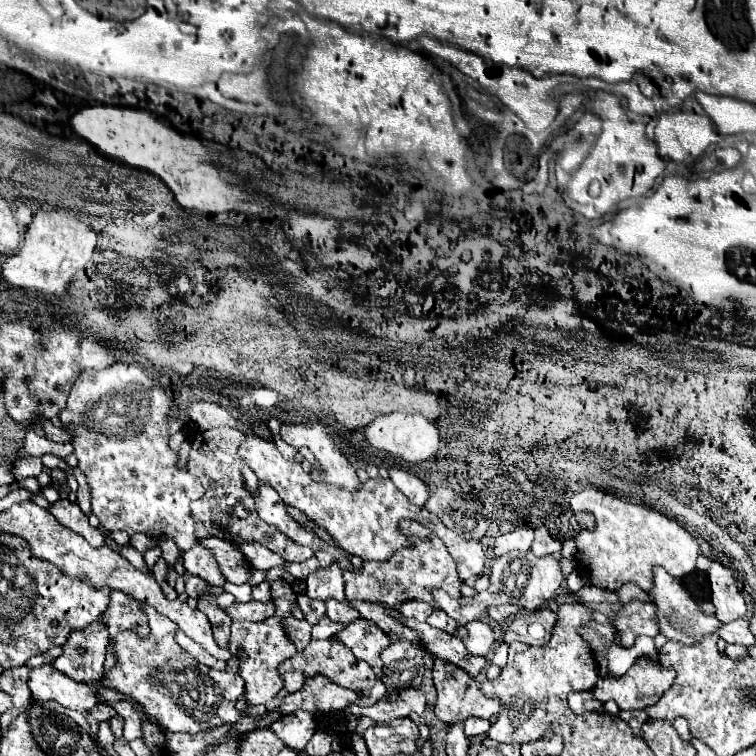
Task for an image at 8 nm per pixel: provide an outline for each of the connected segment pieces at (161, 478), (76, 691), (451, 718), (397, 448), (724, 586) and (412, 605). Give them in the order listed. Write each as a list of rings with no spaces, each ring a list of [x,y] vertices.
[[[115,364],[105,370],[85,370],[75,380],[67,408],[61,412],[63,428],[73,434],[75,456],[79,470],[85,474],[91,488],[91,510],[101,524],[111,530],[123,530],[129,536],[149,532],[149,536],[169,536],[175,540],[179,550],[189,550],[195,536],[195,520],[191,516],[191,502],[205,494],[203,484],[189,474],[187,468],[179,468],[175,454],[169,448],[169,418],[173,414],[173,398],[157,386],[151,376],[137,364]]]
[[[43,664],[41,668],[31,670],[29,690],[37,700],[57,700],[61,706],[81,714],[87,714],[97,704],[91,686],[67,678],[53,664]]]
[[[435,658],[433,662],[433,682],[437,688],[437,704],[435,704],[435,716],[445,722],[445,724],[461,724],[465,722],[469,716],[479,716],[479,718],[493,718],[495,714],[499,714],[501,704],[497,702],[497,698],[489,698],[485,696],[477,682],[461,668]]]
[[[391,412],[391,414],[383,414],[383,416],[375,418],[367,426],[367,442],[377,450],[403,458],[407,462],[423,462],[423,460],[429,460],[431,456],[435,456],[435,452],[439,450],[439,430],[437,430],[437,424],[429,422],[421,414],[413,416],[413,414]]]
[[[713,558],[709,560],[711,560],[711,566],[707,570],[707,576],[713,592],[711,600],[717,608],[715,616],[721,622],[733,622],[737,618],[743,618],[747,614],[747,604],[733,582],[733,572],[725,568],[719,560],[713,560]]]
[[[407,600],[407,604],[401,604],[399,612],[407,618],[417,618],[419,622],[425,622],[425,618],[433,612],[433,604],[425,604],[423,600]]]

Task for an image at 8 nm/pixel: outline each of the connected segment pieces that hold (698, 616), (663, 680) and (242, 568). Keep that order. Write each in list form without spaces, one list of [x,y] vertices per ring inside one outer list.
[[[653,568],[653,588],[647,594],[653,600],[653,604],[657,606],[657,626],[659,626],[659,632],[665,638],[669,638],[669,640],[677,640],[677,642],[683,642],[683,644],[691,646],[703,634],[715,632],[717,626],[719,626],[719,620],[713,614],[703,614],[699,610],[699,606],[695,604],[695,600],[679,584],[679,580],[669,576],[663,568]]]
[[[643,656],[639,658],[623,676],[607,676],[607,678],[599,678],[595,688],[593,688],[593,696],[599,702],[607,702],[607,700],[615,700],[617,706],[621,710],[635,710],[635,708],[647,708],[653,706],[673,684],[675,680],[675,672],[673,668],[665,668],[661,666],[657,660]]]
[[[209,536],[209,538],[199,540],[199,542],[207,550],[211,550],[211,554],[215,556],[227,582],[233,582],[233,584],[249,582],[253,566],[249,564],[249,560],[245,558],[245,554],[239,548],[235,548],[231,542],[223,540],[223,538],[215,538],[215,536]]]

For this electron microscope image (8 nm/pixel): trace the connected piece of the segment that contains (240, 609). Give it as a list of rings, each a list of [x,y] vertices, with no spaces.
[[[251,600],[247,604],[233,604],[233,606],[227,608],[227,612],[229,612],[229,616],[233,620],[263,622],[269,616],[273,616],[275,608],[273,608],[273,602],[257,602],[257,600]]]

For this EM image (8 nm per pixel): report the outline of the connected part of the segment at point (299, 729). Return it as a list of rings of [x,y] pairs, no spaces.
[[[297,710],[293,714],[287,714],[273,722],[269,728],[285,742],[285,746],[301,752],[305,744],[311,740],[311,736],[317,730],[317,718],[305,710]]]

